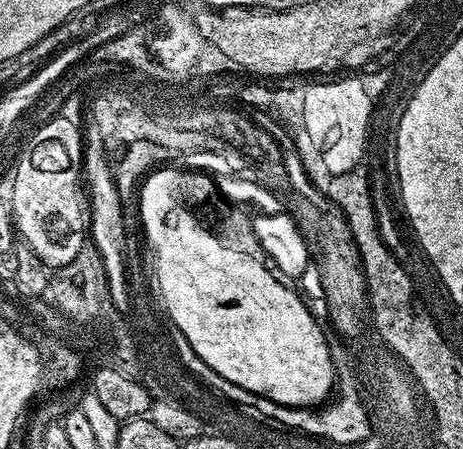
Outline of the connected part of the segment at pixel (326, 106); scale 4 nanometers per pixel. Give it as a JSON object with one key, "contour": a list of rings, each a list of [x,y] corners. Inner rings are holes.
{"contour":[[[345,75],[342,81],[334,81],[333,79],[322,80],[325,89],[313,89],[313,93],[309,93],[309,101],[305,101],[305,121],[309,121],[309,133],[313,133],[313,141],[317,141],[317,145],[321,145],[321,154],[323,155],[323,170],[326,174],[334,175],[341,172],[351,171],[353,168],[362,164],[365,156],[365,136],[367,135],[367,127],[369,126],[369,111],[371,108],[371,93],[367,90],[364,80],[358,79],[356,76]]]}

